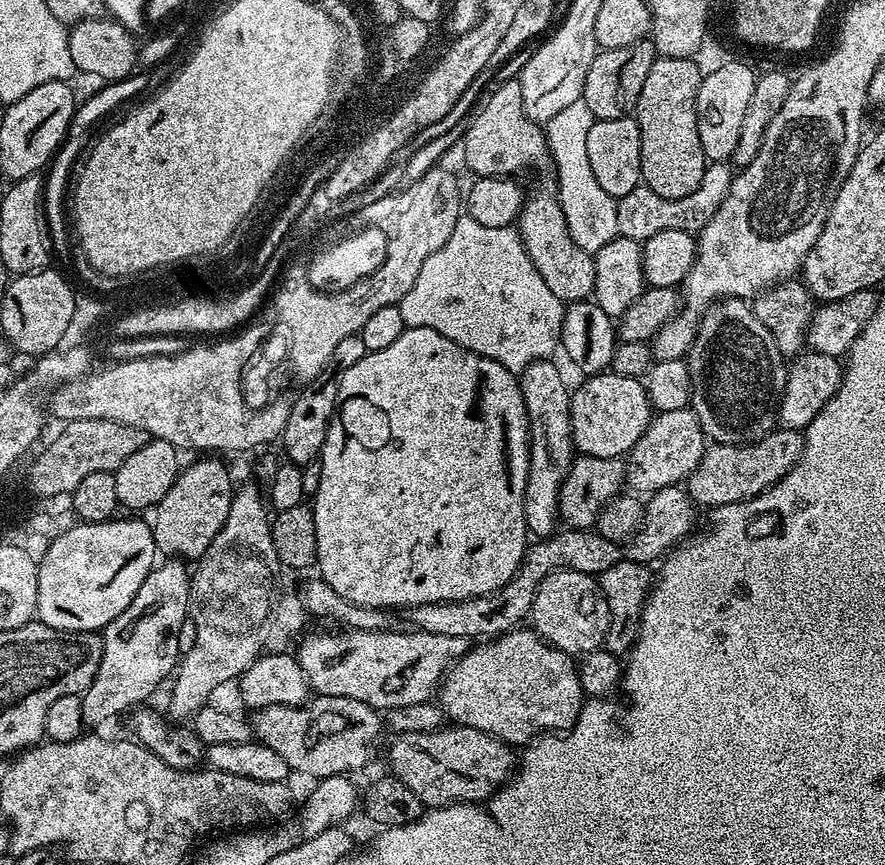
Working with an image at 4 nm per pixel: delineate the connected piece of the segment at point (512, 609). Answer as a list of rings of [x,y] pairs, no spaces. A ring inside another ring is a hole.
[[[671,484],[647,497],[642,526],[633,534],[631,540],[623,545],[623,548],[602,538],[595,530],[565,527],[563,530],[553,532],[551,536],[537,539],[525,551],[524,560],[516,572],[516,577],[499,592],[475,596],[469,600],[419,604],[407,609],[406,620],[408,616],[409,622],[412,623],[409,625],[413,629],[430,634],[446,634],[450,638],[466,638],[470,642],[479,641],[481,638],[503,636],[504,633],[511,632],[521,622],[529,619],[529,612],[539,584],[550,573],[568,569],[599,574],[622,559],[620,551],[624,551],[623,555],[629,560],[651,565],[652,560],[659,561],[667,556],[697,527],[696,512],[698,512],[697,505],[693,504],[687,491],[680,484]]]

